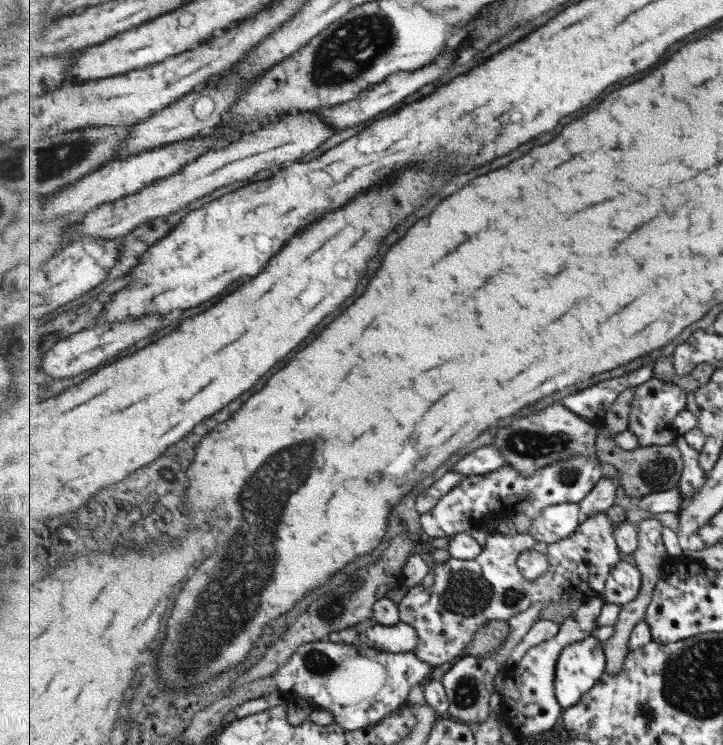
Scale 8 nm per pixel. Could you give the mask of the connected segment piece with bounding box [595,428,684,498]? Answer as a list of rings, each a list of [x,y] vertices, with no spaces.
[[[599,428],[597,440],[595,440],[597,458],[612,465],[617,473],[622,476],[624,493],[632,498],[640,498],[655,494],[658,491],[665,492],[678,487],[684,471],[684,457],[680,448],[675,443],[669,445],[653,445],[649,447],[639,446],[636,450],[628,451],[617,445],[616,435],[609,434],[604,428]]]

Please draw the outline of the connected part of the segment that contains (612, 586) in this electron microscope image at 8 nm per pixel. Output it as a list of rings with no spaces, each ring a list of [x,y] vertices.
[[[621,561],[609,574],[604,601],[625,606],[639,596],[641,584],[641,569],[635,563]]]

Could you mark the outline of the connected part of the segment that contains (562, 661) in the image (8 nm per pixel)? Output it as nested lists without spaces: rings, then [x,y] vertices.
[[[591,636],[563,649],[558,660],[556,694],[566,710],[581,702],[606,672],[607,655],[604,641]]]

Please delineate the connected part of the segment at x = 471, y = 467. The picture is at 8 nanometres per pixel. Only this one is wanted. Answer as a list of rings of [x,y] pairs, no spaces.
[[[491,444],[475,449],[467,456],[459,457],[452,471],[459,472],[463,476],[491,474],[491,472],[503,467],[503,465],[507,465],[505,456],[501,456],[497,446]]]

